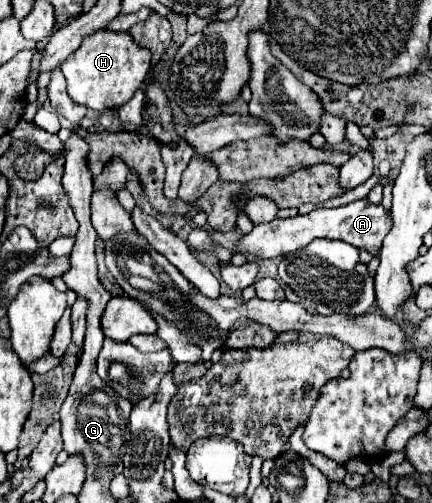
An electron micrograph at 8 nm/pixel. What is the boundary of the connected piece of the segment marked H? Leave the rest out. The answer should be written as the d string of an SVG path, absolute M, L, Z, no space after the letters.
M99 29L97 33L83 39L81 47L61 63L69 97L75 103L99 113L127 103L135 95L135 91L143 87L149 67L151 51L137 47L129 33L111 33L107 29Z

